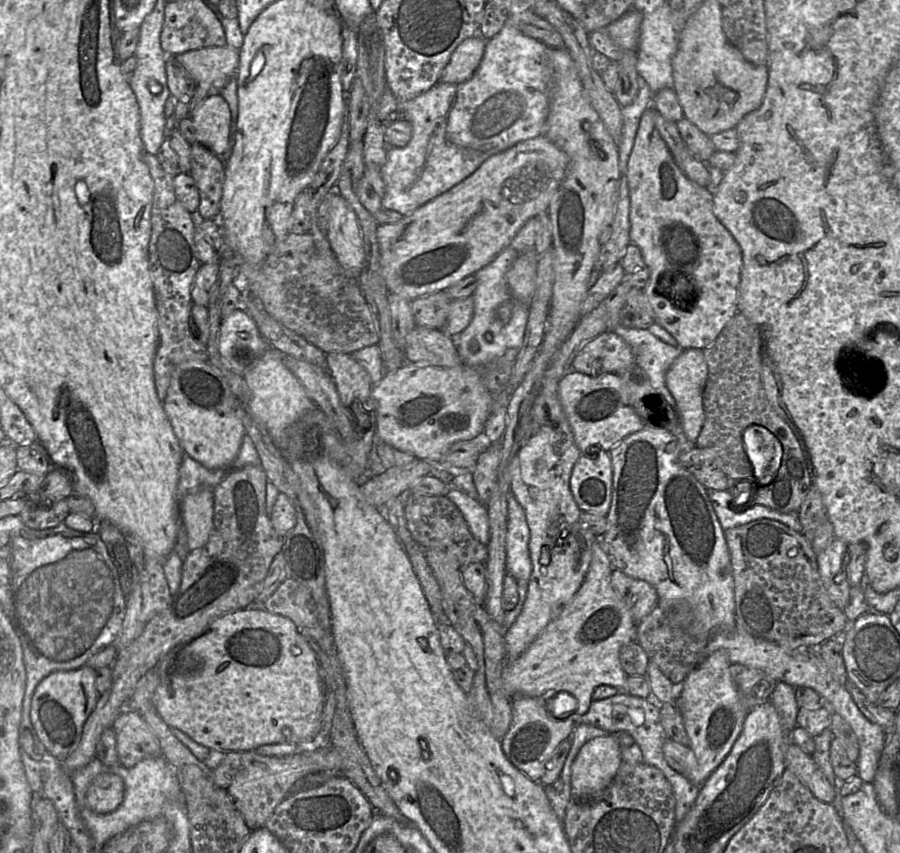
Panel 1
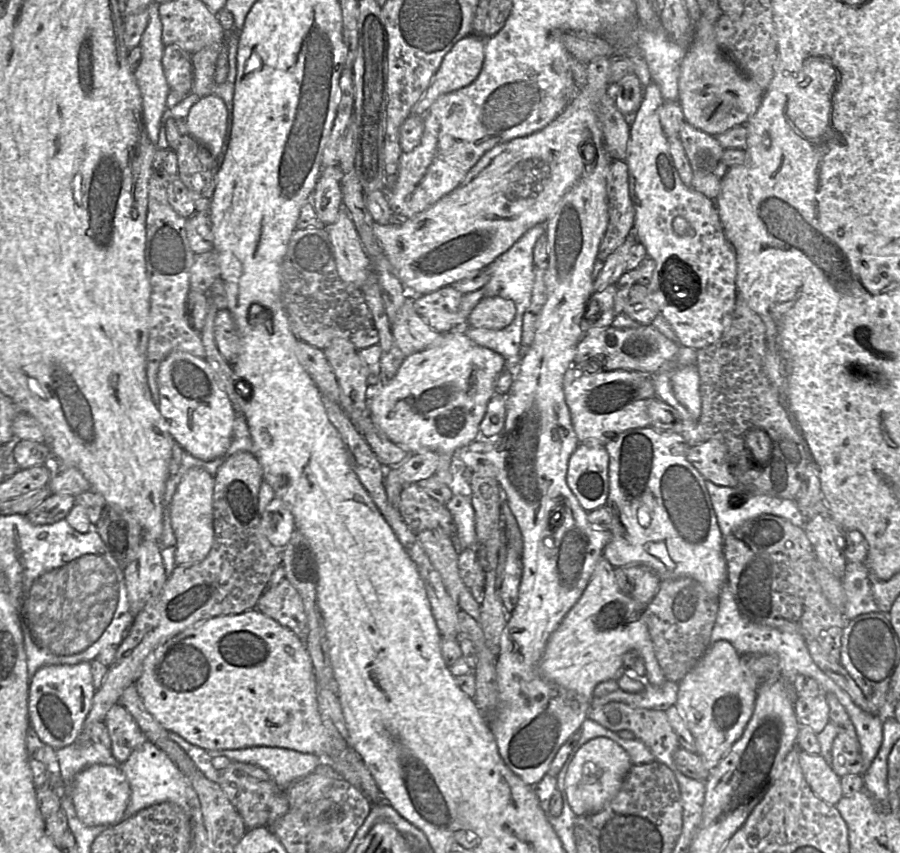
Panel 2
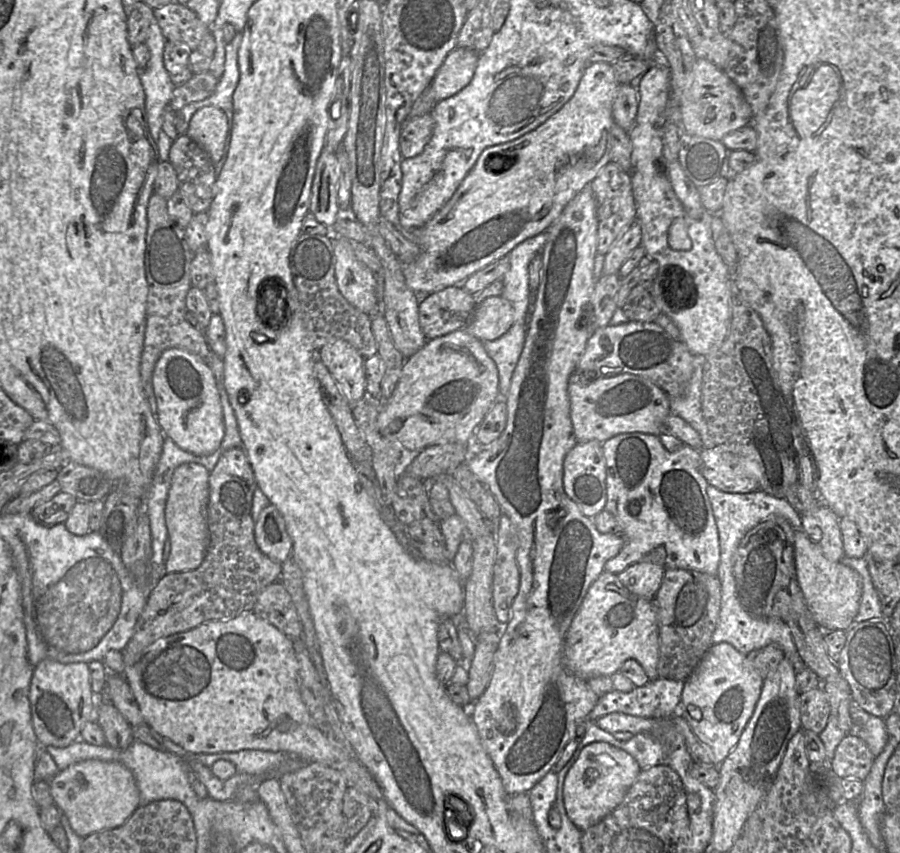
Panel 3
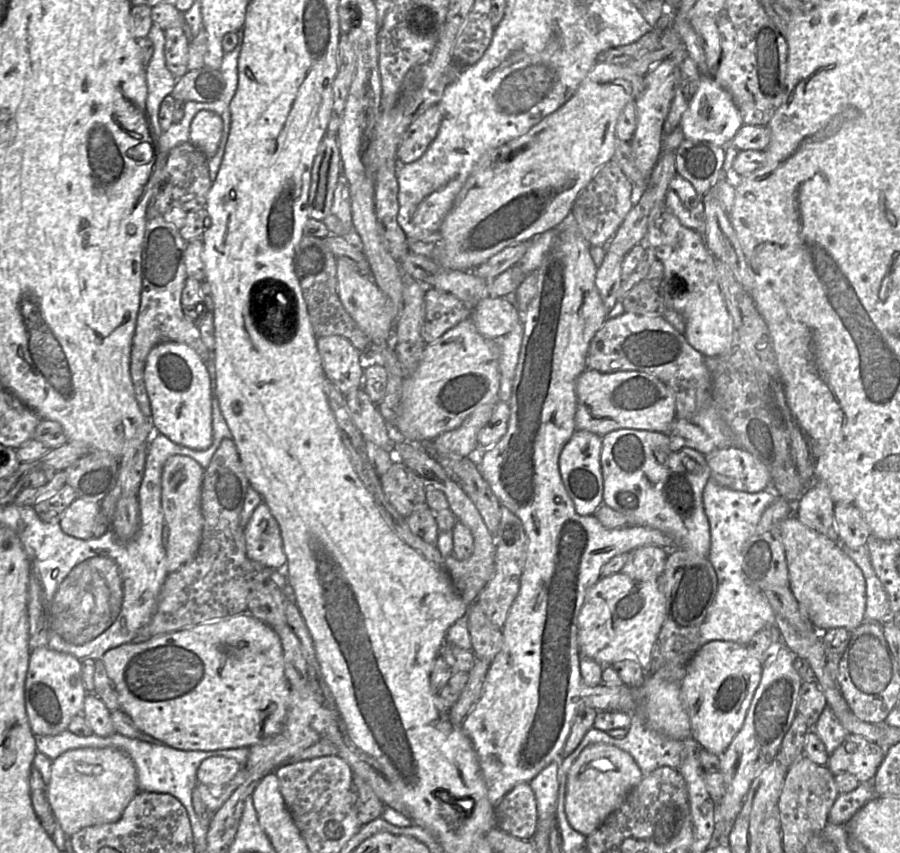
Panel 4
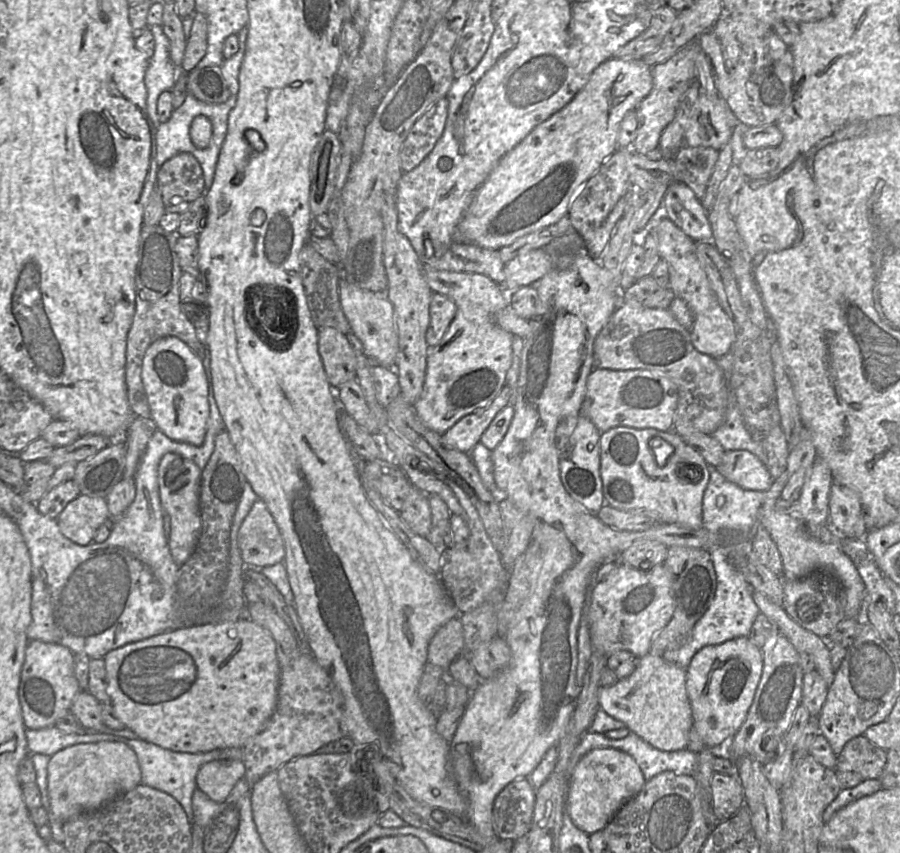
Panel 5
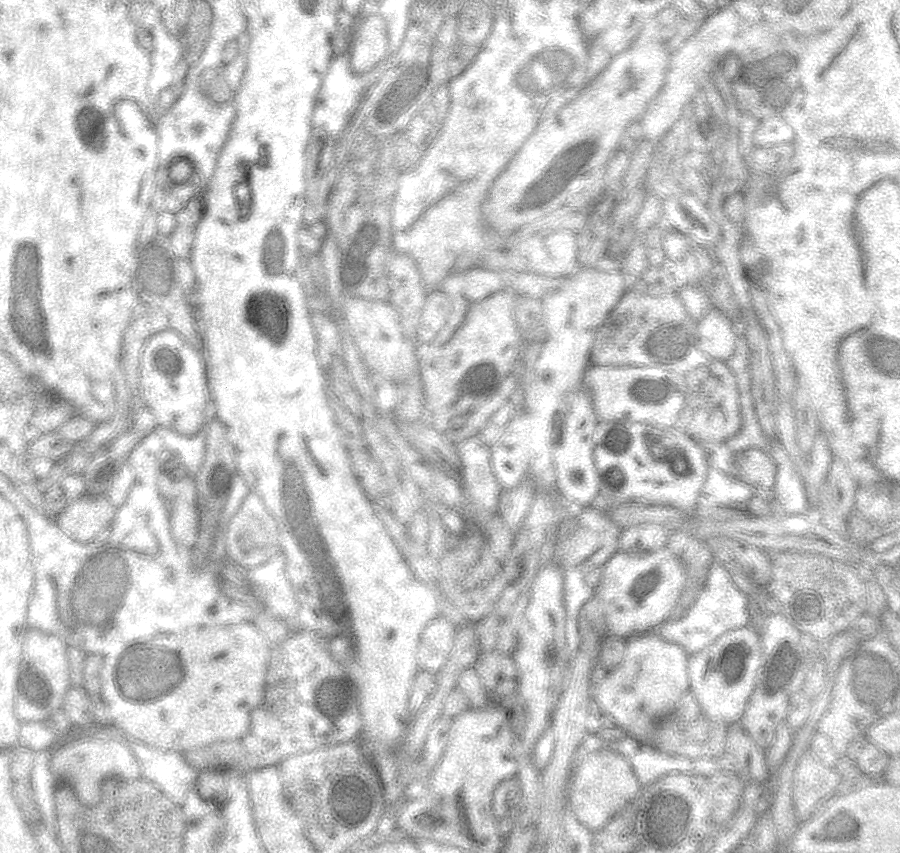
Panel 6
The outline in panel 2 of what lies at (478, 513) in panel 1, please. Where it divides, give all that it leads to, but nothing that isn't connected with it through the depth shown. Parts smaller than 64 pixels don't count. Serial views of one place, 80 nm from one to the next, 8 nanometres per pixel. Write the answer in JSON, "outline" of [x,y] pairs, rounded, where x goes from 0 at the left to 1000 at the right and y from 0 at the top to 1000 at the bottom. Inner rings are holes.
{"outline":[[[504,578],[500,587],[494,592],[502,603],[507,615],[508,631],[514,644],[530,641],[528,598],[523,581]]]}

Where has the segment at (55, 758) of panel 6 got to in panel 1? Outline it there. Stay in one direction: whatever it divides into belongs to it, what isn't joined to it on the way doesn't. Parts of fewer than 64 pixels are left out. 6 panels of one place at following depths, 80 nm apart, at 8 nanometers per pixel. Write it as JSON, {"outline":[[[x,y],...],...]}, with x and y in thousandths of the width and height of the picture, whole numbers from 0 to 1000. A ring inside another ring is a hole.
{"outline":[[[124,905],[109,907],[98,923],[96,940],[108,954],[127,952],[138,937],[138,916]]]}

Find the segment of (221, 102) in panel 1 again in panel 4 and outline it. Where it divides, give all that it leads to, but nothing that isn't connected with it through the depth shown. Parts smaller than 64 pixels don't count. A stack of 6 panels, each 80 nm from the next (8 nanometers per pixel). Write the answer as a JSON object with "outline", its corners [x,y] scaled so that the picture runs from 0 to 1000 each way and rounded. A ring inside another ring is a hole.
{"outline":[[[223,129],[218,132],[211,145],[211,165],[229,185],[239,182],[248,155],[248,142],[236,130]]]}

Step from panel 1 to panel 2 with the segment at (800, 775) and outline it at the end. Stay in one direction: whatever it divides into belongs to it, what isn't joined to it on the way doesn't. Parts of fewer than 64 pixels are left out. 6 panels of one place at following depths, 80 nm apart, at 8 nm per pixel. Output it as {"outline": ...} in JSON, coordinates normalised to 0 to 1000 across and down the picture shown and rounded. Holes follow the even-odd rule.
{"outline":[[[889,880],[888,894],[899,921],[916,940],[929,944],[937,934],[934,911],[910,885]]]}

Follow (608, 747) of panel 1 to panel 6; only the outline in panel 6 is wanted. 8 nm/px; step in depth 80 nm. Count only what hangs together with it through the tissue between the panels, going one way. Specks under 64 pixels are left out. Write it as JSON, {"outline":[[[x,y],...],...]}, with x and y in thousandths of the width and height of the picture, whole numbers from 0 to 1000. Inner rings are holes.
{"outline":[[[666,879],[654,884],[637,902],[632,938],[641,961],[658,974],[669,971],[697,940],[712,927],[701,897],[688,884]]]}

